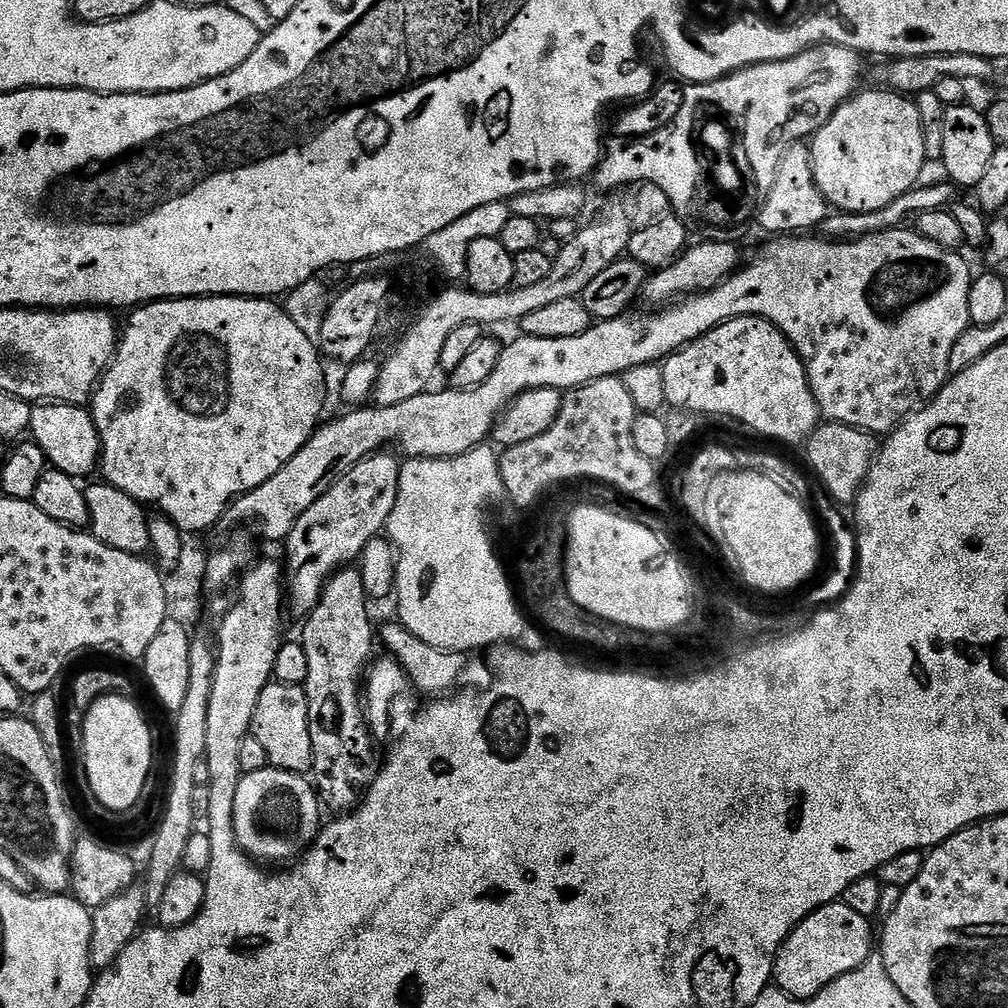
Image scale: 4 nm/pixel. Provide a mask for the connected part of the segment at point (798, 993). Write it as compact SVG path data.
M843 902L827 904L810 913L784 940L772 967L775 987L796 1000L809 1000L842 974L850 974L874 952L874 932L869 917L850 910Z

